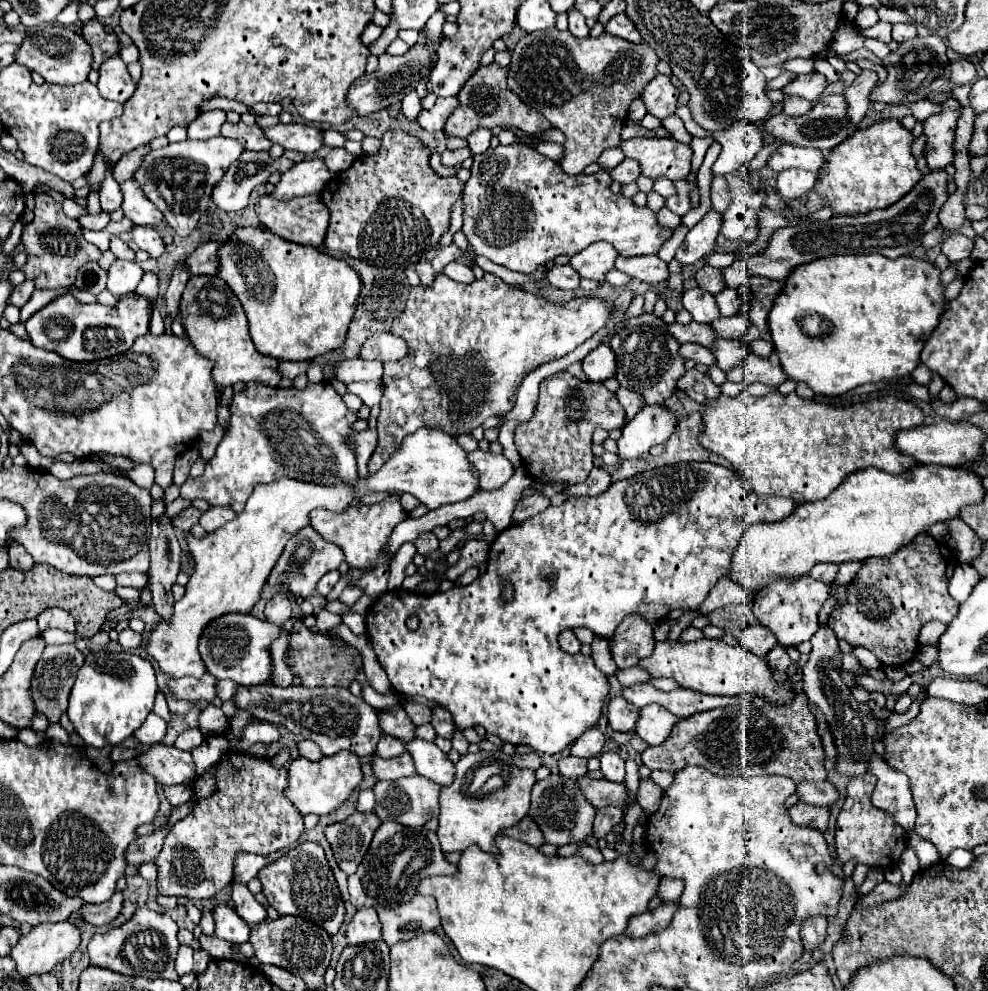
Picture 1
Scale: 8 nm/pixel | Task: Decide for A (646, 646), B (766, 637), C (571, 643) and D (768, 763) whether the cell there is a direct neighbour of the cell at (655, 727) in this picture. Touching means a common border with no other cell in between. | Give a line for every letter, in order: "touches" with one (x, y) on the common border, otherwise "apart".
A: apart
B: apart
C: apart
D: touches (667, 736)

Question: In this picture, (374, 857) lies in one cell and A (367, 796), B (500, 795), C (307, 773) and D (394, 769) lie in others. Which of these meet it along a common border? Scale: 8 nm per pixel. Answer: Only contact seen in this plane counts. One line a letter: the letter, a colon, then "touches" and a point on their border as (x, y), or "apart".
A: apart
B: touches (438, 842)
C: apart
D: apart

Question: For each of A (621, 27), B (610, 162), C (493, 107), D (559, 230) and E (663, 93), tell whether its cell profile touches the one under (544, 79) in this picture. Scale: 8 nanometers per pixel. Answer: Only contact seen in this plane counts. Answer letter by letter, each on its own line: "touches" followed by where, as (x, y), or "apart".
A: touches (622, 37)
B: touches (604, 149)
C: touches (523, 101)
D: touches (564, 171)
E: touches (647, 82)

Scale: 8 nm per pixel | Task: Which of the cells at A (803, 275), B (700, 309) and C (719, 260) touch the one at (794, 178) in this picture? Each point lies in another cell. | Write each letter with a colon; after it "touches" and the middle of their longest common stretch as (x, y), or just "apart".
A: apart
B: apart
C: apart

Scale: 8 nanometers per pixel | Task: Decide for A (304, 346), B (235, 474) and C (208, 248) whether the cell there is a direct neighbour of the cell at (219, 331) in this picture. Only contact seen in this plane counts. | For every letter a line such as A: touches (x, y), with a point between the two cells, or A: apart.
A: touches (247, 319)
B: touches (262, 383)
C: touches (203, 275)

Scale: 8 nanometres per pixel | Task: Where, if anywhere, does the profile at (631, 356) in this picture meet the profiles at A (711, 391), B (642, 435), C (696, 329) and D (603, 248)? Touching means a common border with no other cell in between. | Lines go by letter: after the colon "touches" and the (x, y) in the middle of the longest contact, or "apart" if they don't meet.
A: touches (679, 378)
B: touches (655, 404)
C: touches (672, 335)
D: apart

